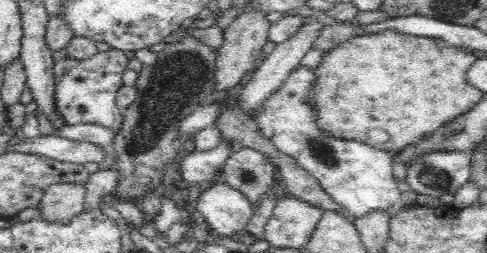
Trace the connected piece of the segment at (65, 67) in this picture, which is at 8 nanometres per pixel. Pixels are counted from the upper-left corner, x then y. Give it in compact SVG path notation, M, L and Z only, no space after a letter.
M120 49L96 53L90 59L71 59L68 56L54 62L55 112L63 117L68 125L92 123L112 129L120 129L124 119L116 103L116 93L123 86L123 73L126 71L128 57Z

